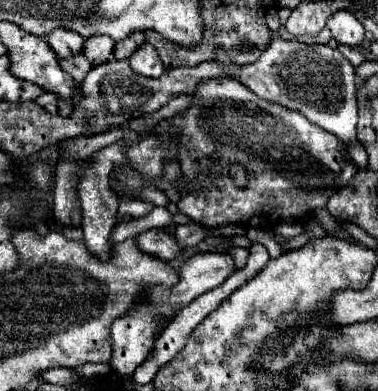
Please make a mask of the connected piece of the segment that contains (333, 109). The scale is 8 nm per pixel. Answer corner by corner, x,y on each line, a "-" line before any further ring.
276,37
252,65
238,67
220,47
216,47
214,61
222,65
224,77
240,81
260,99
302,113
310,123
326,129
344,143
356,139
356,75
350,61
338,49
332,49
328,45
284,41

